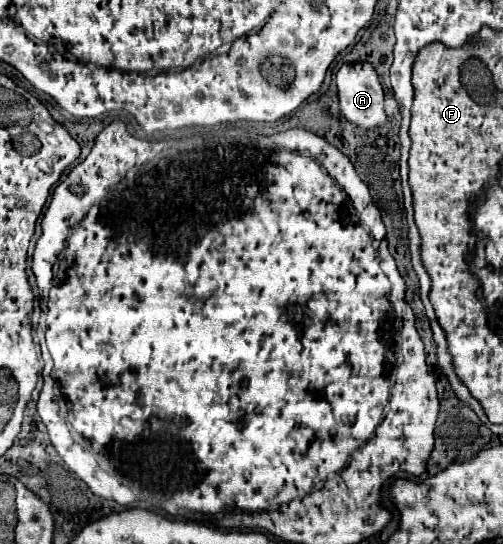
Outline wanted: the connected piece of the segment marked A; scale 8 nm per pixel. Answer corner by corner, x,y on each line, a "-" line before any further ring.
354,62
354,64
344,64
336,72
336,84
338,84
338,98
340,98
340,110
346,120
356,124
358,128
372,130
376,126
386,124
386,114
384,114
384,90
380,84
380,78
372,64
368,62

